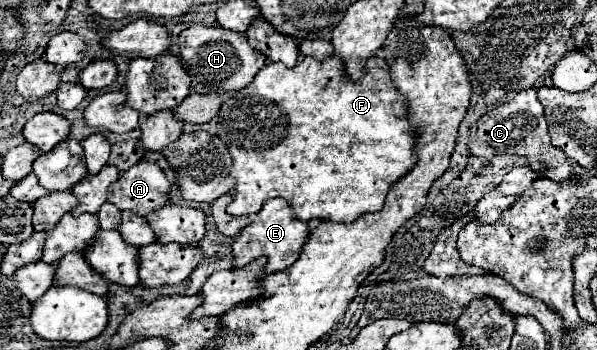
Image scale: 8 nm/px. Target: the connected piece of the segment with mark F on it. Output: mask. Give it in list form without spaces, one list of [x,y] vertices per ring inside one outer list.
[[[305,56],[293,68],[269,62],[249,86],[221,106],[217,118],[211,120],[207,128],[211,132],[215,130],[233,154],[231,176],[237,184],[233,202],[227,206],[231,216],[255,214],[265,200],[281,196],[289,200],[297,218],[303,222],[355,222],[366,212],[381,210],[390,186],[417,162],[417,134],[409,122],[409,104],[393,86],[389,70],[367,70],[361,80],[351,80],[345,76],[345,66],[339,56],[331,56],[325,62]]]

